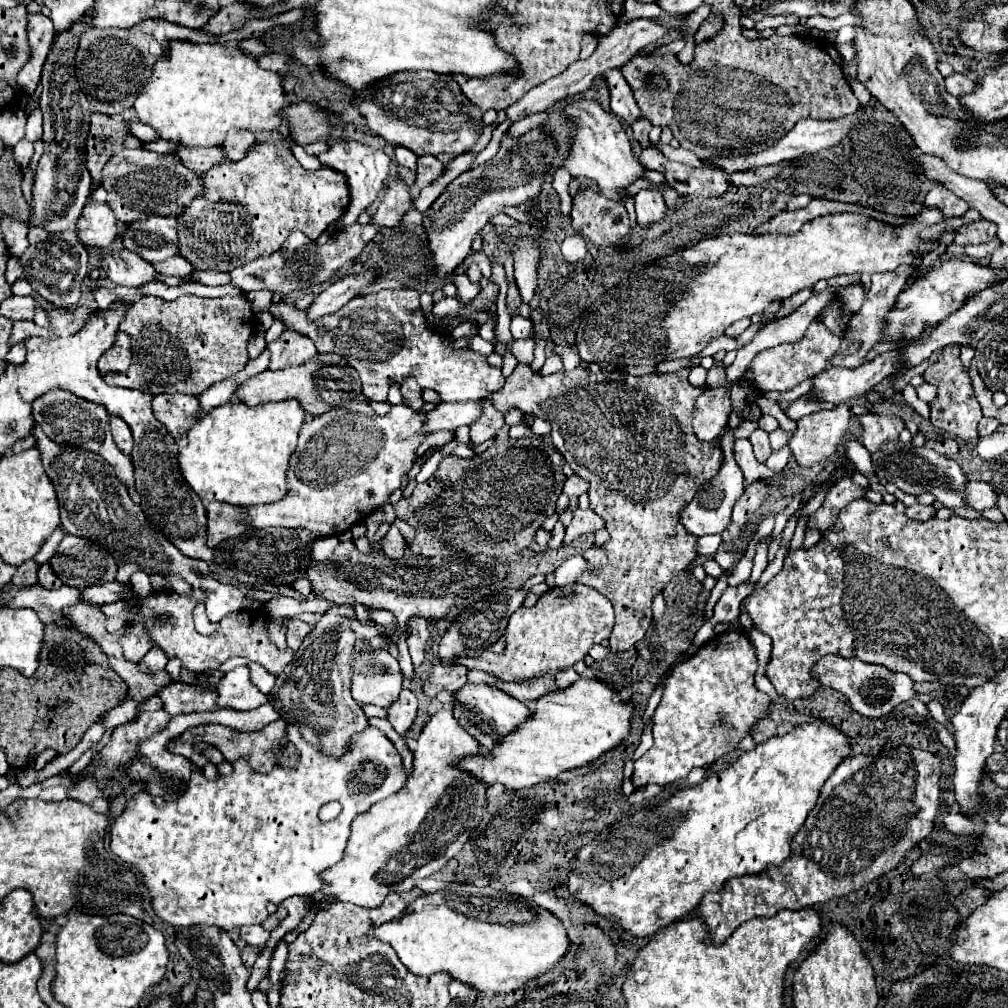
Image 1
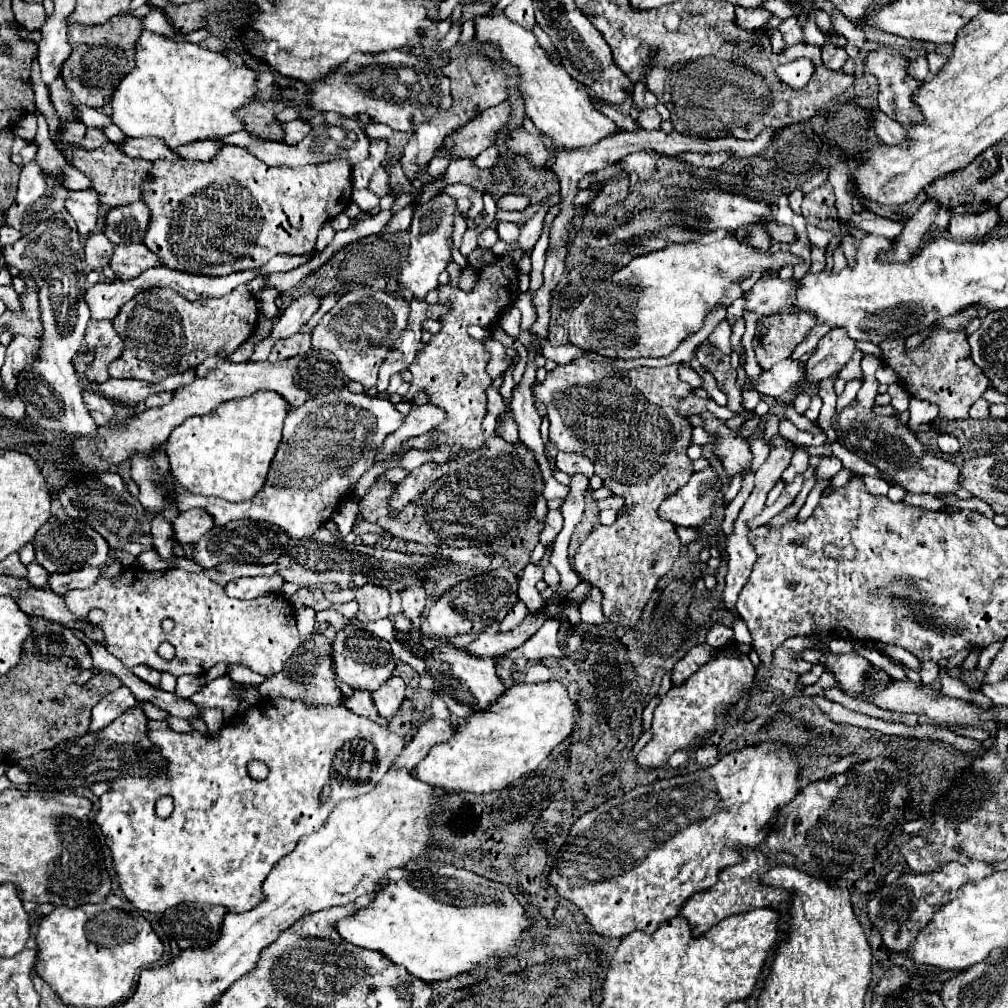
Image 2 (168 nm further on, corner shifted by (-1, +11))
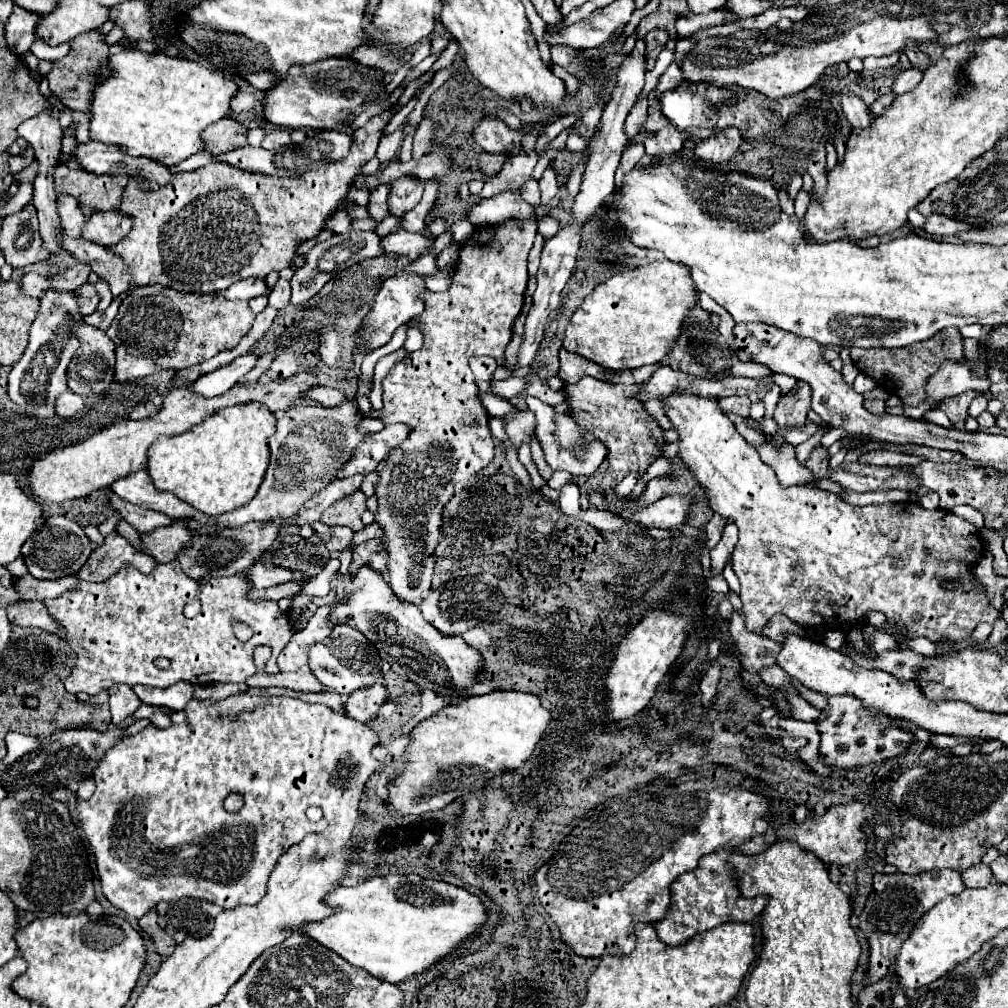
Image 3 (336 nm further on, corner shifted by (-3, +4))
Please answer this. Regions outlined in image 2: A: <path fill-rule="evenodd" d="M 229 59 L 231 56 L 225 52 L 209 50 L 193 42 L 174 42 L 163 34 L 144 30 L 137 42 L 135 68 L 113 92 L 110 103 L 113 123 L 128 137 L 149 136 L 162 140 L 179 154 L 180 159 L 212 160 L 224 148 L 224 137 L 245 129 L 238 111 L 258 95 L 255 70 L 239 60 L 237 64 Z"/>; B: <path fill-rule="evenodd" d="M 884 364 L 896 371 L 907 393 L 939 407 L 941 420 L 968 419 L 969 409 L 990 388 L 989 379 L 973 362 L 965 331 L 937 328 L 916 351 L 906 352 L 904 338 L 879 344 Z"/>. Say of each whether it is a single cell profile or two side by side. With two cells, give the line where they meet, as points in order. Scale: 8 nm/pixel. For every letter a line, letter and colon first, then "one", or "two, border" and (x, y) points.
A: two, border (222, 140), (214, 135), (208, 138), (195, 139), (173, 148)
B: one

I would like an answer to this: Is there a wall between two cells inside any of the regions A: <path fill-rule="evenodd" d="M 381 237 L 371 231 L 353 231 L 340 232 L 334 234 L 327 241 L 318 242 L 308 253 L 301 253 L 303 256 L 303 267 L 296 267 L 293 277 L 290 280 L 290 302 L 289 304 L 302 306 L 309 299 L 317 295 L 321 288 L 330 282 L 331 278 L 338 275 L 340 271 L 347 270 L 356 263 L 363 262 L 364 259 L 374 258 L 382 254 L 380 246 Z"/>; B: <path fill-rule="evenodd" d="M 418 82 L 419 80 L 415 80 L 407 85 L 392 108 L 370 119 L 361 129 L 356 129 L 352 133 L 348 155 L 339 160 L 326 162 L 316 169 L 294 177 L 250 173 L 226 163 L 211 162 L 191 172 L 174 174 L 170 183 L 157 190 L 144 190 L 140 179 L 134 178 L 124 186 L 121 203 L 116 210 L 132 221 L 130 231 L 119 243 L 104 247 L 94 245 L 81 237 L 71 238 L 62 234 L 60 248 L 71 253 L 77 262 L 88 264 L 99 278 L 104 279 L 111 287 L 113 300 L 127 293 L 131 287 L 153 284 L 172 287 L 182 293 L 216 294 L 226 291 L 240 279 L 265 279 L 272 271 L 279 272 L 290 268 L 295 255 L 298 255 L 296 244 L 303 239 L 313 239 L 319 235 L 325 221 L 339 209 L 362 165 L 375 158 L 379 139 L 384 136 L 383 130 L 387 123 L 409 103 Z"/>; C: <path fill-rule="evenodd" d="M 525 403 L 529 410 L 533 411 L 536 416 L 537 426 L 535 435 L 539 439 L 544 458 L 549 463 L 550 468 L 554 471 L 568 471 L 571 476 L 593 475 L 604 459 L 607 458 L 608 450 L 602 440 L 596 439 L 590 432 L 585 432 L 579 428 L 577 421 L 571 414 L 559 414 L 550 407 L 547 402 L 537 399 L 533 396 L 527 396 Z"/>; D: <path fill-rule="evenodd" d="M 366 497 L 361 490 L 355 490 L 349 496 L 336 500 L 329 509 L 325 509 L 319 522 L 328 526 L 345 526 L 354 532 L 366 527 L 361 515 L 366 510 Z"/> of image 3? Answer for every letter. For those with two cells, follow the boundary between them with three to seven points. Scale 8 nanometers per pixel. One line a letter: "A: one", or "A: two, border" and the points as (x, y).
A: one
B: two, border (105, 247), (127, 266), (129, 284), (131, 286)
C: one
D: one

